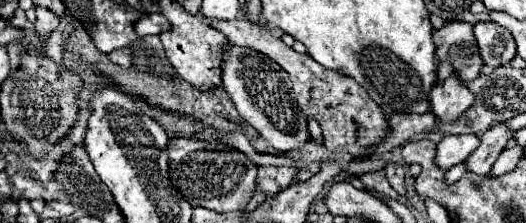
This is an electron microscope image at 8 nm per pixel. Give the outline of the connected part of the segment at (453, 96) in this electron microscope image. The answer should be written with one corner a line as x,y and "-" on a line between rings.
451,75
431,89
429,101
431,113
437,117
437,121
453,123
465,109
473,105
473,93
469,93
469,89
455,75

